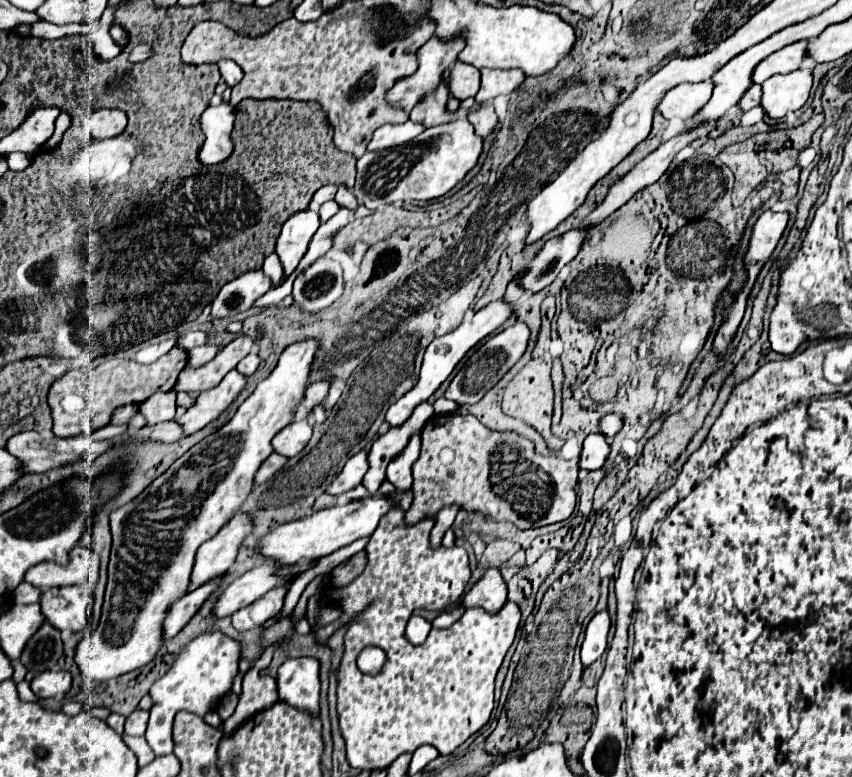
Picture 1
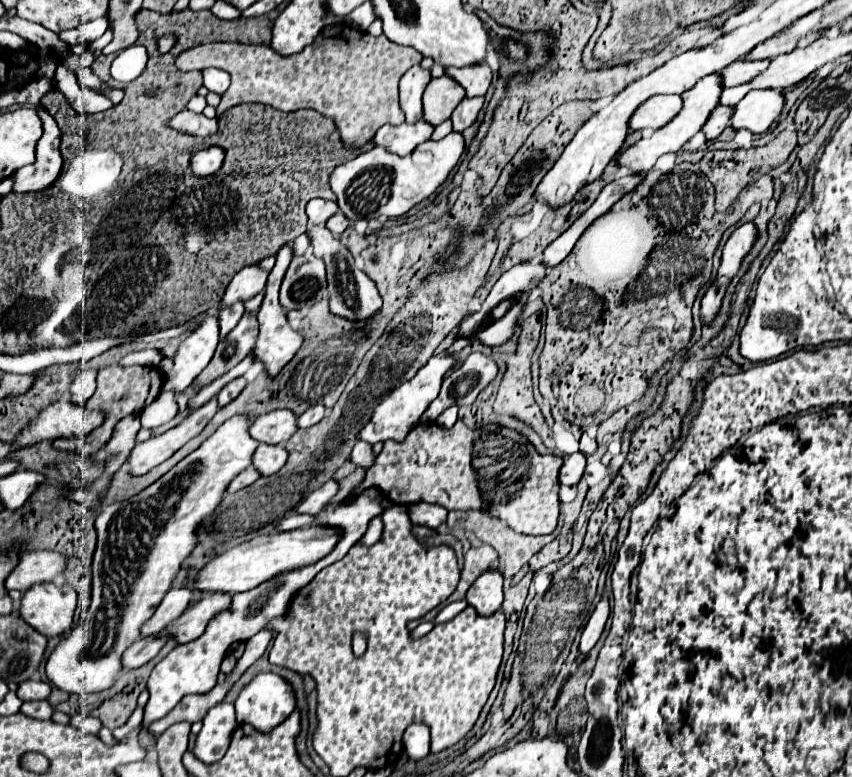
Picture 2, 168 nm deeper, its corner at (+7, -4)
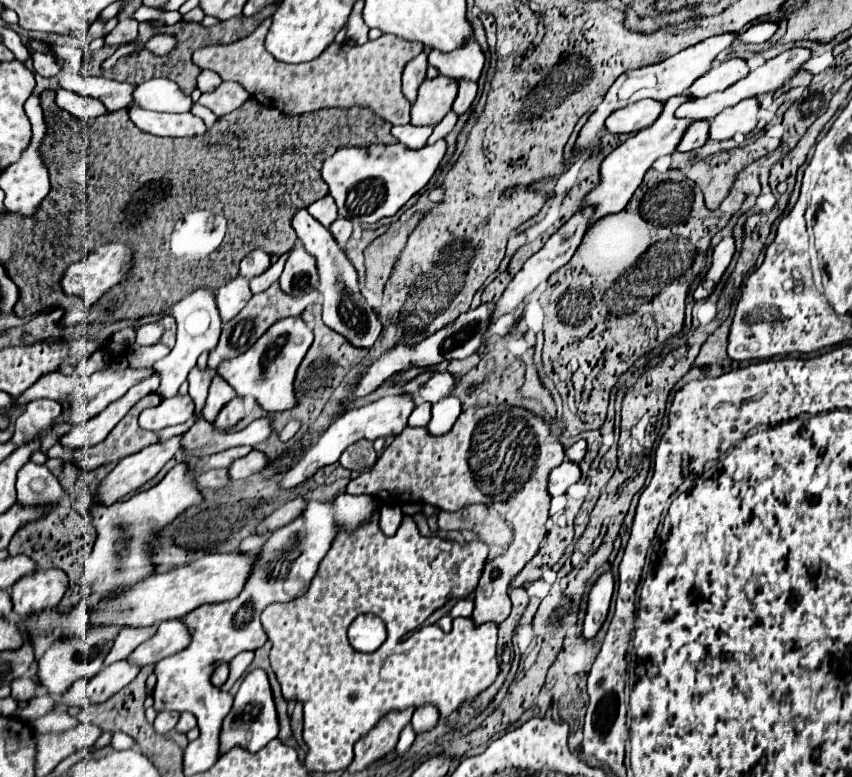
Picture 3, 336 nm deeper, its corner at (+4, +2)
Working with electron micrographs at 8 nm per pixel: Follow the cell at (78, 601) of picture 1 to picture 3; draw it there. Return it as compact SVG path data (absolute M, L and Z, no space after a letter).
M37 569L11 587L13 611L19 617L27 617L41 609L57 607L67 587L67 575L61 569Z

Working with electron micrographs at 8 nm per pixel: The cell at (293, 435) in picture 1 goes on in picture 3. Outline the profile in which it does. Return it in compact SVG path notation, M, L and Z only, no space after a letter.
M251 451L249 455L237 459L231 467L229 467L229 479L237 481L237 479L247 479L255 473L259 473L263 469L263 463L267 463L267 457L261 451Z

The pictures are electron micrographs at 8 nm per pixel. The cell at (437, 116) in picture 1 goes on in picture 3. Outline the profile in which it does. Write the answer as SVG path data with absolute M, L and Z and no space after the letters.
M419 53L417 57L413 57L403 69L403 95L411 103L415 101L419 83L425 79L425 71L427 71L427 55L425 53Z

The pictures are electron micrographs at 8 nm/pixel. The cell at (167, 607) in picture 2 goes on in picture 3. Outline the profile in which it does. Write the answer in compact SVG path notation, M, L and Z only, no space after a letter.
M147 627L147 629L127 629L127 631L119 631L117 637L113 639L113 647L111 651L107 653L105 657L105 667L115 663L115 661L121 661L121 659L127 659L127 655L131 655L131 651L141 645L143 641L147 641L153 631L157 627Z

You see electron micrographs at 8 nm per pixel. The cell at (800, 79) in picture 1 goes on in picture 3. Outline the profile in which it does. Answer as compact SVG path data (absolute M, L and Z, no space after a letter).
M743 99L735 107L723 109L717 117L709 121L709 139L725 141L735 133L751 133L757 125L757 99Z

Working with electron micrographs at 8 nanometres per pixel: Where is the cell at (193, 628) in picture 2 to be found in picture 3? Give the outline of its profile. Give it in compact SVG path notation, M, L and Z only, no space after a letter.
M167 621L161 623L151 639L141 643L129 657L127 661L139 669L145 665L155 665L161 659L175 655L177 651L185 649L189 643L189 631L183 627L183 621Z

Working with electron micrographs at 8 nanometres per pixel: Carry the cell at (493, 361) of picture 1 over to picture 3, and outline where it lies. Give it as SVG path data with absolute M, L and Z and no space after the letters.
M441 373L441 375L433 375L429 381L425 381L419 389L419 393L415 395L417 401L427 401L427 403L437 403L443 397L447 397L455 387L455 379L451 377L451 373Z

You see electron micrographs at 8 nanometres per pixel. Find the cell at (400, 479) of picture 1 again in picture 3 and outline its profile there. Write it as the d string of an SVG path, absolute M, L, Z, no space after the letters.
M395 391L393 395L389 395L389 397L385 397L385 399L379 399L379 401L375 401L375 403L369 403L369 405L363 405L363 407L357 407L357 409L347 411L347 413L341 415L335 423L331 423L331 427L319 437L319 443L315 443L315 445L301 457L301 461L299 461L291 471L287 471L287 475L283 475L279 487L281 487L281 489L293 489L293 487L297 487L299 483L311 479L321 467L337 463L339 457L341 457L341 453L343 453L351 443L357 443L359 439L375 441L377 437L399 435L399 433L407 427L407 419L409 419L409 415L411 415L413 409L415 409L413 395L401 395L399 391Z

